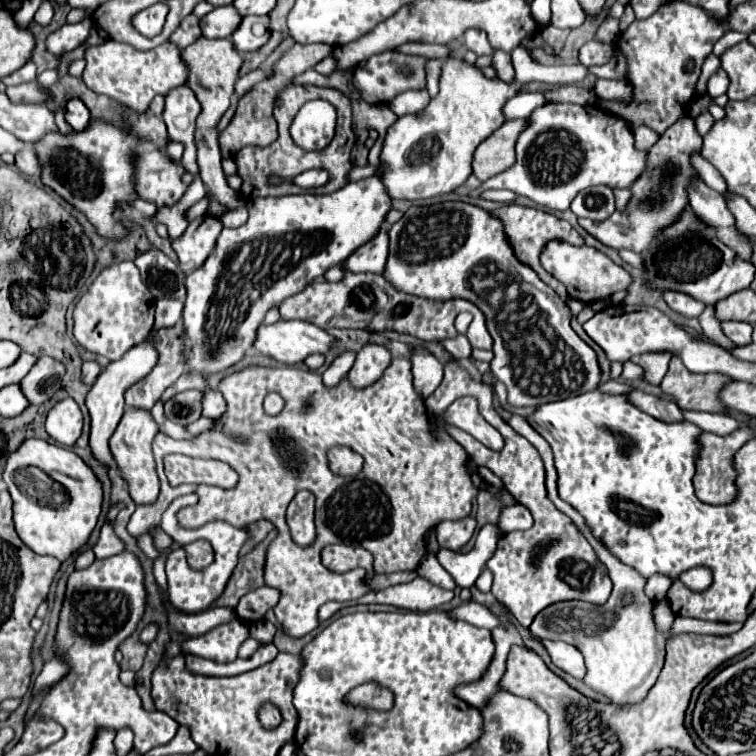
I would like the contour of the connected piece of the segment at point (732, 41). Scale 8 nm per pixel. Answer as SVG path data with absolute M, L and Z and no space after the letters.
M726 31L718 41L716 41L716 45L714 45L714 55L722 55L728 47L732 47L732 45L736 45L736 43L740 43L740 41L744 41L748 35L746 33L740 33L740 31Z

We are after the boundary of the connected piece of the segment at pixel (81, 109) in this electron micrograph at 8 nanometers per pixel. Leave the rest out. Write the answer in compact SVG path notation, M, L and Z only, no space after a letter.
M70 99L66 103L66 121L72 125L74 131L82 131L90 121L90 111L80 99Z

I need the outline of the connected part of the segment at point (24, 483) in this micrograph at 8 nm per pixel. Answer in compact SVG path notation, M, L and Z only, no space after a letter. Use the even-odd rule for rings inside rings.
M26 439L8 457L4 483L14 501L16 533L34 553L64 561L88 541L100 515L102 485L72 449L44 439ZM36 469L44 471L50 479L36 479Z

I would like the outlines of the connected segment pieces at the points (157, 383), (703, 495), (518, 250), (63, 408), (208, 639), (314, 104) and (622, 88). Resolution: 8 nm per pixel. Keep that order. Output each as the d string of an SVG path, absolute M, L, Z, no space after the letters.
M182 323L174 327L162 327L150 337L154 337L152 343L158 351L158 363L144 379L126 389L126 407L152 409L152 405L162 397L164 389L186 371Z
M740 427L738 431L720 437L708 431L702 431L698 437L698 453L696 453L696 475L694 475L694 489L696 495L704 501L704 503L712 503L712 505L722 505L722 503L730 503L736 495L736 473L734 473L734 465L732 465L732 457L734 453L744 445L744 441L752 439L752 433L746 427Z
M504 205L504 207L496 209L496 211L492 211L492 215L500 217L500 219L504 221L504 229L506 229L508 241L510 241L510 245L512 245L516 257L518 257L524 265L532 267L532 269L538 273L538 277L540 277L548 287L552 287L552 289L560 295L562 301L566 301L566 299L568 299L568 293L566 293L564 285L562 285L560 281L556 281L554 277L550 277L550 275L544 271L544 267L540 265L540 253L542 253L542 249L544 249L550 241L564 241L564 243L568 243L568 245L584 245L584 239L576 233L576 229L572 229L568 221L558 219L556 215L550 215L550 213L532 209L532 207L520 207L520 205Z
M66 397L66 399L58 401L48 411L46 431L52 439L56 439L58 443L62 443L66 447L72 447L76 443L76 439L82 433L82 425L84 425L82 411L72 397Z
M235 618L228 624L214 627L212 631L188 637L182 641L182 653L204 657L216 663L230 663L238 657L238 651L244 639L249 638L249 624Z
M309 101L292 121L292 139L306 151L320 151L332 141L336 120L336 109L328 101Z
M596 79L594 93L602 99L628 101L632 93L632 85L628 85L628 81L624 79Z

